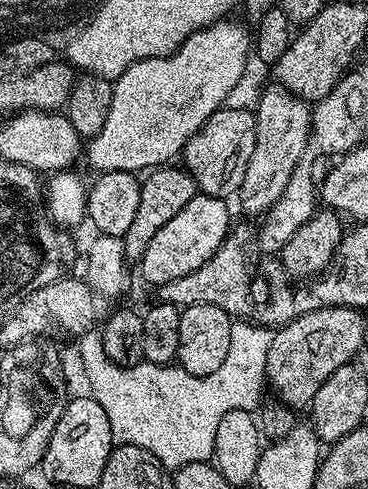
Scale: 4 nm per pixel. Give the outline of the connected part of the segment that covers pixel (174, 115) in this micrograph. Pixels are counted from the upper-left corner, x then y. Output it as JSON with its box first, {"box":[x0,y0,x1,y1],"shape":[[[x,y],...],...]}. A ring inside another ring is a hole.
{"box":[87,20,251,172],"shape":[[[233,20],[212,22],[202,30],[196,30],[187,36],[187,40],[183,40],[174,54],[169,54],[166,58],[139,60],[131,64],[123,76],[115,79],[107,124],[103,124],[103,132],[87,142],[87,158],[89,154],[89,162],[94,166],[94,171],[148,172],[172,163],[176,159],[173,157],[176,154],[178,157],[184,151],[187,140],[191,140],[191,136],[203,128],[205,121],[216,110],[222,109],[230,101],[229,93],[240,84],[241,77],[245,74],[245,61],[251,58],[251,34],[250,31],[249,34],[245,31],[244,21],[229,21]]]}

